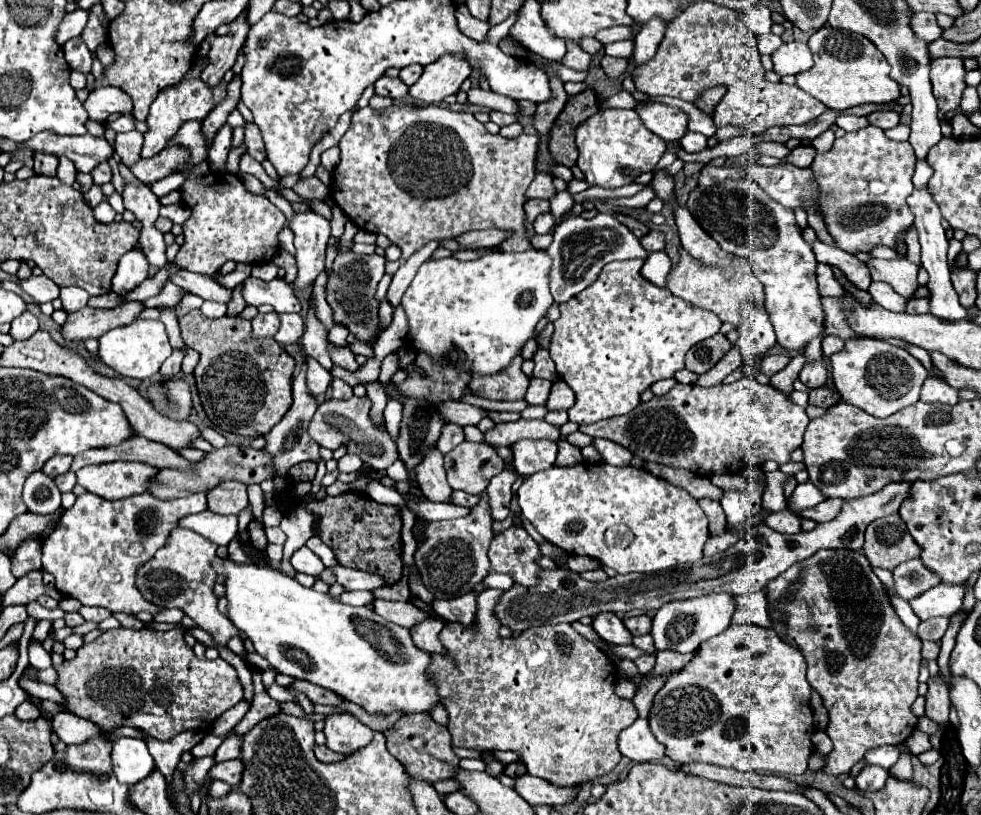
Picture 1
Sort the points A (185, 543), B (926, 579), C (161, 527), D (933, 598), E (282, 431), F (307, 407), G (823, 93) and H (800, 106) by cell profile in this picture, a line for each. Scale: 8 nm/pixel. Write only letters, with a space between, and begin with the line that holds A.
A
B
C
D
E F
G
H

